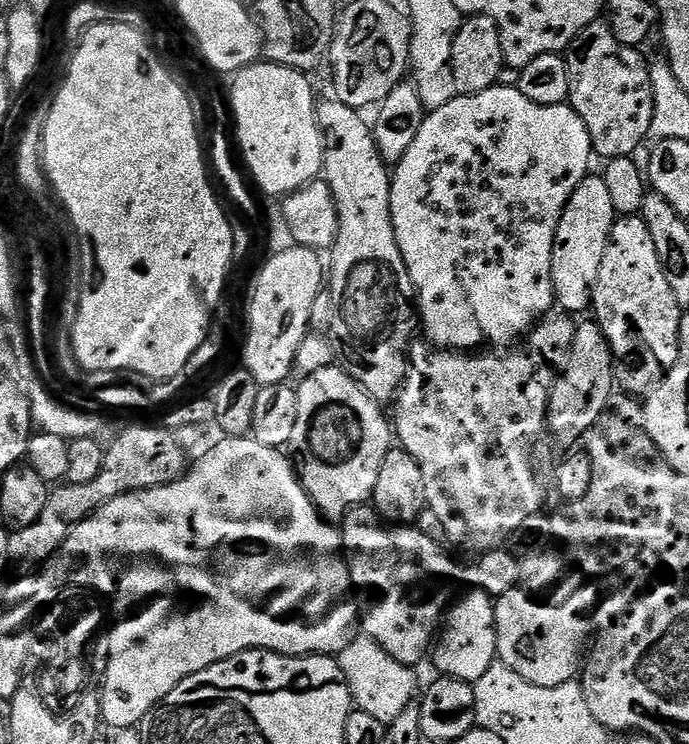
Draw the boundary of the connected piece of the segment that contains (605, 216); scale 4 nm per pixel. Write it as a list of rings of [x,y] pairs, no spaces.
[[[585,175],[578,190],[570,194],[566,210],[558,222],[552,255],[552,277],[556,304],[569,314],[587,313],[592,307],[592,291],[598,282],[598,266],[602,266],[602,254],[606,254],[608,239],[618,217],[614,202],[610,199],[610,189],[603,175]]]

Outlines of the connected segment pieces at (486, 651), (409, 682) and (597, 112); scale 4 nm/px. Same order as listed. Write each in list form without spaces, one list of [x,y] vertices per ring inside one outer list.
[[[471,587],[445,613],[441,632],[432,650],[439,675],[458,678],[474,684],[486,674],[498,656],[496,612],[493,599],[477,587]]]
[[[358,634],[346,649],[337,653],[336,659],[350,688],[353,705],[385,726],[392,724],[411,705],[419,691],[415,671],[409,665],[390,658],[369,636]]]
[[[604,18],[590,22],[590,26],[586,26],[586,30],[576,35],[574,42],[566,50],[570,70],[570,94],[567,103],[578,114],[587,143],[588,140],[592,143],[592,148],[601,156],[601,161],[635,157],[644,140],[649,139],[650,122],[654,118],[654,94],[648,73],[649,61],[644,60],[642,53],[640,48],[631,48],[618,42],[618,38],[614,38],[614,30],[610,30],[607,19]]]

